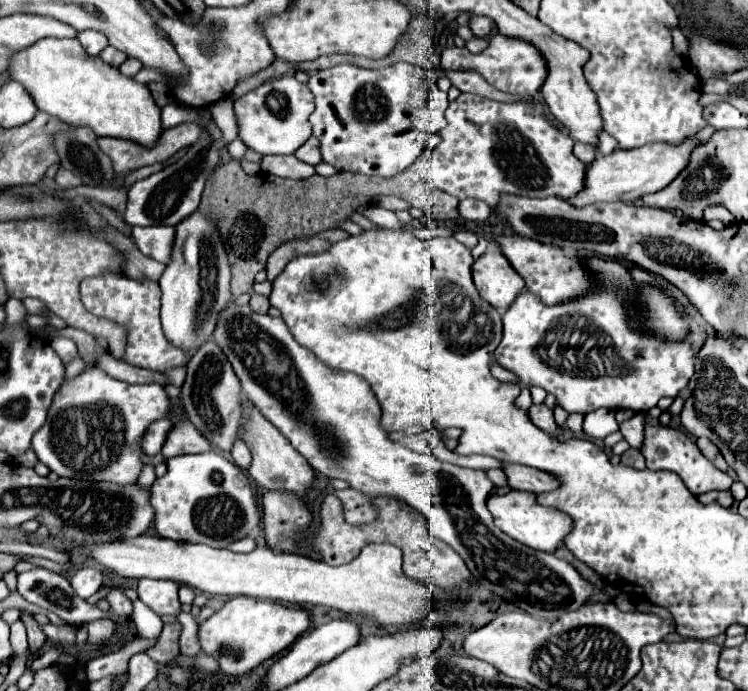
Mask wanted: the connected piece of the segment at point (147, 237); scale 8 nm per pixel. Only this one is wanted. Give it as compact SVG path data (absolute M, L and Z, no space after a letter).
M148 226L148 228L132 228L132 238L138 246L138 250L154 258L158 262L170 262L172 248L174 248L174 234L176 230L172 226Z

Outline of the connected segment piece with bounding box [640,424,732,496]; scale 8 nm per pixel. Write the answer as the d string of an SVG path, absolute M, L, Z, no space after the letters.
M646 424L644 444L642 444L640 452L646 458L646 468L648 470L672 470L672 472L676 472L694 496L698 496L702 492L708 492L708 490L730 490L730 486L732 486L732 478L726 472L712 466L712 462L708 462L704 458L704 454L698 450L696 442L680 428L660 426L660 424L658 426Z

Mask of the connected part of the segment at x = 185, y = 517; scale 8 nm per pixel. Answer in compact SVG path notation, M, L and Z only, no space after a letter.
M218 452L184 454L168 460L168 472L152 484L152 506L160 536L180 542L224 548L248 536L260 524L250 482L244 472Z

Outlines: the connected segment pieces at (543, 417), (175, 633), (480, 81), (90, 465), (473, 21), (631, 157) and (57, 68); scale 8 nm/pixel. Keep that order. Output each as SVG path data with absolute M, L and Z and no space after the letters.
M538 404L538 406L530 406L528 408L528 418L532 422L536 422L536 426L548 434L556 432L556 422L554 422L554 414L546 404Z
M179 622L166 624L162 629L162 634L158 636L158 642L148 650L148 654L154 660L158 660L158 664L168 664L180 654L178 652L180 630L182 630L182 626Z
M436 64L436 68L440 72L444 72L446 78L450 78L452 86L456 86L460 92L472 92L472 94L480 94L484 98L492 98L492 100L502 100L502 102L524 102L524 98L510 98L510 94L504 94L500 90L496 90L494 86L488 86L488 82L484 78L480 78L480 74L474 72L466 72L466 70L444 70Z
M90 366L60 386L46 424L32 438L32 450L58 476L132 484L144 466L140 460L144 426L168 416L168 410L170 400L160 384L126 384Z
M470 16L468 26L474 32L474 36L488 36L494 30L494 22L484 16Z
M684 138L680 144L652 142L634 150L616 150L608 156L598 154L586 170L586 190L568 202L576 206L584 206L588 202L634 202L644 194L658 192L688 166L692 150L700 144L704 144L704 140Z
M42 38L26 50L20 50L20 54L10 56L8 74L26 88L38 110L70 126L88 126L96 136L124 138L140 142L142 146L154 146L162 132L160 108L154 104L150 90L122 76L106 62L100 62L98 56L88 56L76 38Z

